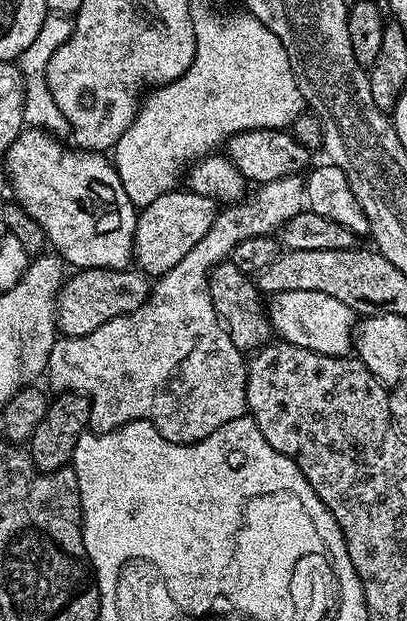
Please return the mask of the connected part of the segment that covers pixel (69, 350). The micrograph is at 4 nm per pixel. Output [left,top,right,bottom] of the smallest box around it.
[47,174,307,443]

